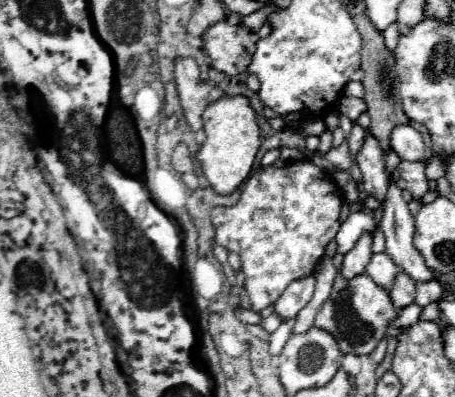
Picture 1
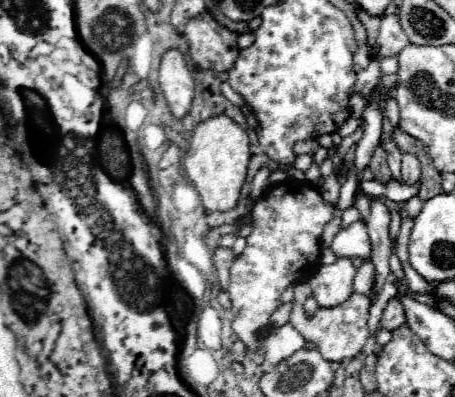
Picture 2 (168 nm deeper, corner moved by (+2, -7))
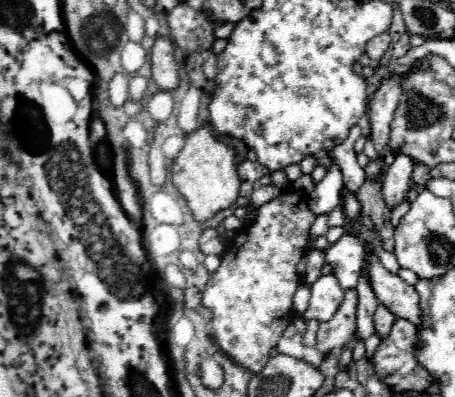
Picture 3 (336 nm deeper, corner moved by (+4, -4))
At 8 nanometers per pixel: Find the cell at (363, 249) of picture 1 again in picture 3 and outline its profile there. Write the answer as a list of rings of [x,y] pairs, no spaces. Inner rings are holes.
[[[334,273],[320,275],[310,285],[310,291],[312,291],[310,307],[304,313],[304,317],[316,319],[316,321],[328,321],[340,307],[340,301],[344,299],[344,289],[340,287],[336,275]]]

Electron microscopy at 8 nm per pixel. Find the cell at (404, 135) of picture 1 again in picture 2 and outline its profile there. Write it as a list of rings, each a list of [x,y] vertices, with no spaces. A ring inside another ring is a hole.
[[[404,154],[400,172],[402,172],[402,176],[400,176],[402,184],[416,184],[420,180],[420,162],[418,162],[418,158],[412,156],[412,154]]]

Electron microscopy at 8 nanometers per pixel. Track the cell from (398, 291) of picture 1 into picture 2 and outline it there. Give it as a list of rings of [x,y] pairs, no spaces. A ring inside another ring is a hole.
[[[392,298],[380,318],[380,328],[386,328],[386,330],[396,330],[398,326],[402,326],[406,322],[404,318],[404,308],[400,304],[398,298]]]

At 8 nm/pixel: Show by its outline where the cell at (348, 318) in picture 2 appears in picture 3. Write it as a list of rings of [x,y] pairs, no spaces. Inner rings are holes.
[[[348,289],[344,295],[342,305],[334,313],[330,321],[320,323],[318,327],[318,351],[328,355],[332,349],[344,349],[356,337],[356,307],[358,307],[358,293],[356,289]]]

